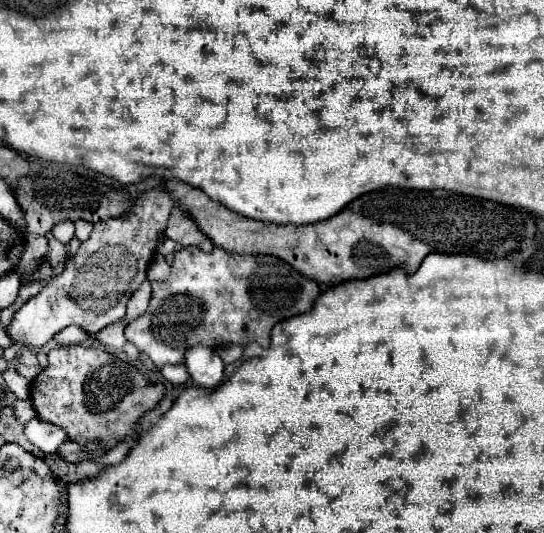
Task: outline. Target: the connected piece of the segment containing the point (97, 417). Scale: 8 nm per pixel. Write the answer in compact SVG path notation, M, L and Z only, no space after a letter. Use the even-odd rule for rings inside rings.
M79 344L53 348L49 366L31 382L31 400L43 422L61 426L81 446L101 442L107 450L127 438L135 438L139 420L145 412L155 410L163 396L163 382L149 380L141 368L107 350Z

